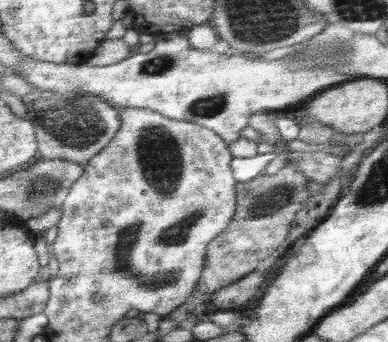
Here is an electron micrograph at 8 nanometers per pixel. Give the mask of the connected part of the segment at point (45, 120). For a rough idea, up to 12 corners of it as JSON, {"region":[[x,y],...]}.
{"region":[[53,92],[25,118],[42,159],[86,166],[123,126],[102,97]]}

